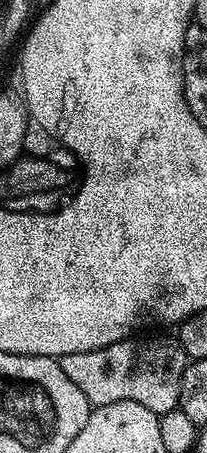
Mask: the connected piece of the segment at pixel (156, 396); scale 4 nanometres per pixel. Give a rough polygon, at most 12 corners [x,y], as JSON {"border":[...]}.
{"border":[[130,337],[60,356],[93,407],[178,410],[176,342]]}

